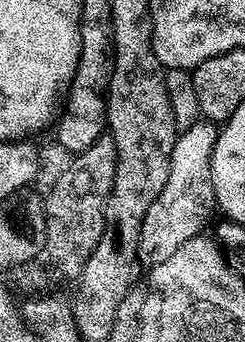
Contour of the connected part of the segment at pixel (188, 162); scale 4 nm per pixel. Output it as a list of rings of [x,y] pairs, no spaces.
[[[199,120],[191,124],[191,128],[178,133],[175,152],[171,152],[171,172],[167,175],[167,184],[142,220],[137,250],[142,267],[152,268],[171,260],[178,248],[183,248],[187,240],[198,237],[204,231],[201,229],[209,221],[214,221],[217,201],[213,191],[211,164],[218,131],[214,123]]]

